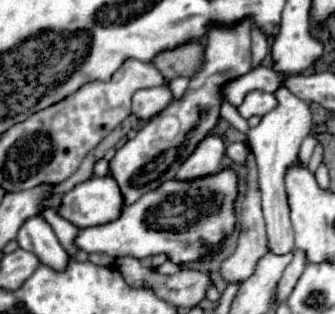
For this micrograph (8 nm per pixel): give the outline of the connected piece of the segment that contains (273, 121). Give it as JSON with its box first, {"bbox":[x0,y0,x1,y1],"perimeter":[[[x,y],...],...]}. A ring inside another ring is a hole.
{"bbox":[221,87,311,255],"perimeter":[[[281,87],[281,91],[275,91],[273,95],[277,95],[277,107],[267,115],[263,115],[261,123],[255,129],[247,125],[247,121],[237,113],[237,109],[229,101],[221,103],[221,119],[229,121],[235,129],[243,131],[249,137],[251,151],[257,159],[259,169],[259,191],[263,203],[263,217],[267,225],[269,249],[275,255],[285,255],[295,249],[293,225],[289,219],[289,201],[285,199],[285,171],[289,171],[289,163],[297,161],[299,147],[311,129],[311,111],[305,101],[297,99],[297,95],[293,95],[291,91],[285,91],[285,87]]]}

